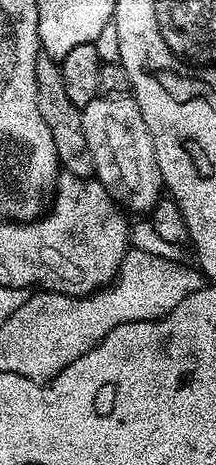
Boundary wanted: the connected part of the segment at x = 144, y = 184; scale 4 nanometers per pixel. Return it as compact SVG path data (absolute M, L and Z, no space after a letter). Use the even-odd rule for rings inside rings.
M99 95L81 109L81 118L93 156L93 172L101 186L126 210L148 214L162 200L163 186L153 140L137 101L131 95Z

